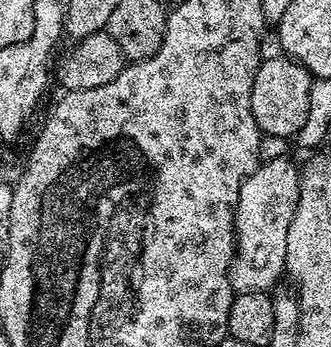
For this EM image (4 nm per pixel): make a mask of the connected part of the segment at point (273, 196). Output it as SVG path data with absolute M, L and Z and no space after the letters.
M288 157L263 160L254 173L246 177L238 193L236 253L228 271L233 292L271 292L280 275L282 279L285 274L286 233L290 233L290 221L294 221L294 213L298 209L302 174L301 168L295 167L290 160Z

